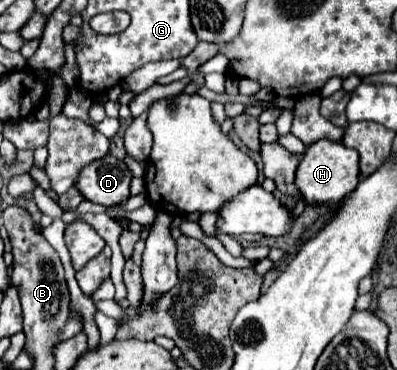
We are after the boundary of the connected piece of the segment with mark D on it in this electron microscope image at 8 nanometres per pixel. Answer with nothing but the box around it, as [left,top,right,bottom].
[75,154,133,206]

